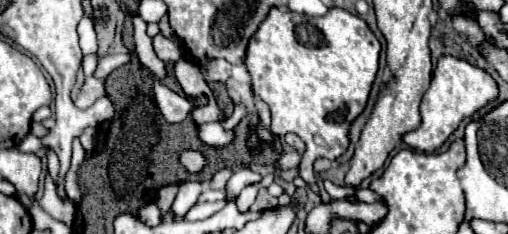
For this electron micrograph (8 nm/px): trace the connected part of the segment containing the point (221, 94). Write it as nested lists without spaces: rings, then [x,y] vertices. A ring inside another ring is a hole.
[[[210,83],[210,87],[216,91],[216,101],[218,101],[220,109],[224,111],[224,115],[232,115],[234,103],[232,103],[232,99],[230,99],[230,95],[228,95],[226,85],[224,85],[224,83]]]

